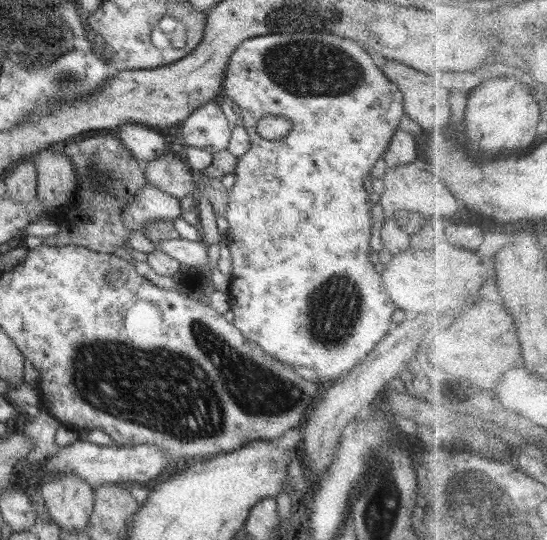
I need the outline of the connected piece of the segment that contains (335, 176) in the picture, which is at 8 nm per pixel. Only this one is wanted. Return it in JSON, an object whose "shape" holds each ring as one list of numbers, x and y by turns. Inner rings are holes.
{"shape":[[302,31,294,33,274,33,247,39,229,57,226,66,223,93,229,102,238,104,242,113,240,122,251,139,248,153,237,158,234,170,236,179,234,186,228,191,226,221,229,223,227,232,228,247,232,256,232,273,227,294,229,295,230,309,235,318,233,324,250,341,260,345,265,352,289,366,303,365,315,371,325,384,339,381,345,374,360,363,384,337,384,331,394,332,390,325,392,313,396,305,386,295,386,287,382,283,380,273,376,272,374,265,368,260,370,251,370,229,372,229,371,209,373,203,370,193,363,187,364,177,372,171,374,163,383,157,383,152,391,142,394,132,399,125,406,123,404,111,404,96,398,87,388,80,381,69,376,66,370,52,364,50,356,42,340,37,334,33,322,31],[265,116,281,116,292,122,292,128,280,140,270,141,264,139,257,131,256,124]]}

